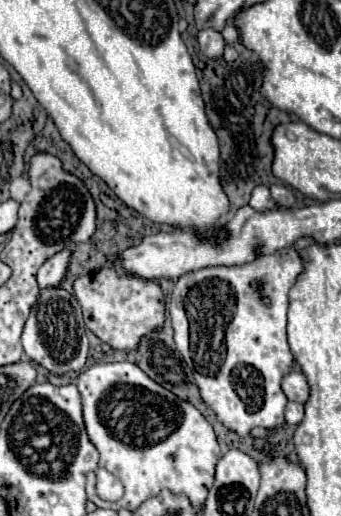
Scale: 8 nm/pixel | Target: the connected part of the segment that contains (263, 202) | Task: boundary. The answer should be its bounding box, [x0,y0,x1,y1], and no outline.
[250,185,276,211]

